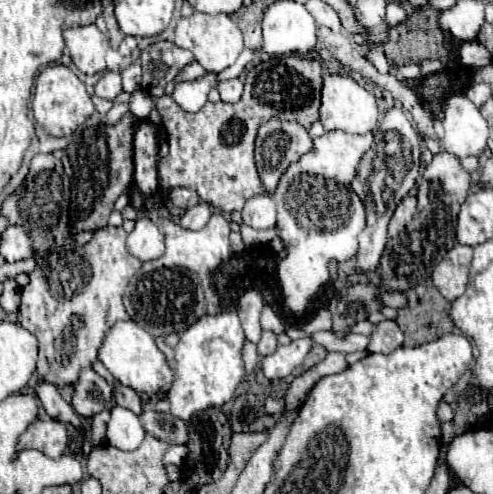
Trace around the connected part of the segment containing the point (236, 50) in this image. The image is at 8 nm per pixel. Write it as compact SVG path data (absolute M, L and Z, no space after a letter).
M194 12L188 18L180 18L176 24L176 38L174 44L186 48L194 54L194 58L208 70L208 72L222 72L224 68L232 66L240 52L244 50L242 32L230 20L228 14L202 14Z

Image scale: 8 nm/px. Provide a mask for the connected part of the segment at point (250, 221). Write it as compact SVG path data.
M254 196L242 208L244 224L256 230L268 230L276 224L276 206L270 196Z

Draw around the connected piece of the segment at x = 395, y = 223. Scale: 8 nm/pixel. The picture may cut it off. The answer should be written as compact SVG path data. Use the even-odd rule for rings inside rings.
M406 196L398 204L398 208L396 208L396 212L394 212L392 220L390 220L390 234L402 232L406 228L406 224L412 220L414 212L416 212L416 198L414 196Z

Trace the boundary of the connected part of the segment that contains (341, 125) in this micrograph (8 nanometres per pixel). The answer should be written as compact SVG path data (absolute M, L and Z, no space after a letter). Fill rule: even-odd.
M324 76L324 88L322 88L322 106L320 106L320 122L326 130L344 130L352 134L366 134L374 132L378 124L378 108L376 98L372 92L364 90L356 80L348 76Z

